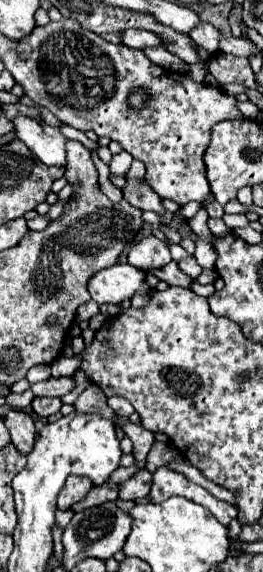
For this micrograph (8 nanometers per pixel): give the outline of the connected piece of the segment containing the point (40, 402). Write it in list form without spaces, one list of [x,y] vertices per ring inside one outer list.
[[[33,398],[33,402],[31,402],[31,410],[41,418],[47,418],[47,416],[59,412],[59,408],[61,408],[59,398]]]

